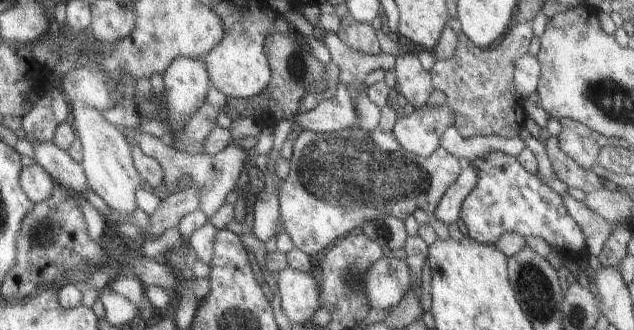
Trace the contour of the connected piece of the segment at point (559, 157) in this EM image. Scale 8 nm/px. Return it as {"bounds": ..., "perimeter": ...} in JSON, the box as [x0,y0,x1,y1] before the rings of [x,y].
{"bounds":[544,136,603,193],"perimeter":[[[556,136],[547,137],[544,142],[544,150],[555,178],[564,183],[566,187],[579,189],[582,193],[588,192],[588,190],[603,189],[598,176],[575,164],[558,148]]]}

